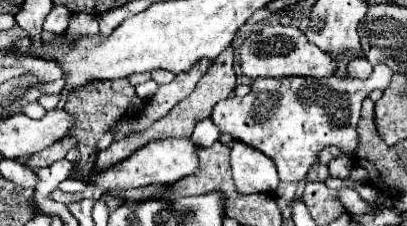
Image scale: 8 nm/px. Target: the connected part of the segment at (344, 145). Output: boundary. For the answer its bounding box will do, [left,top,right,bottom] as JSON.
[211,62,391,182]

